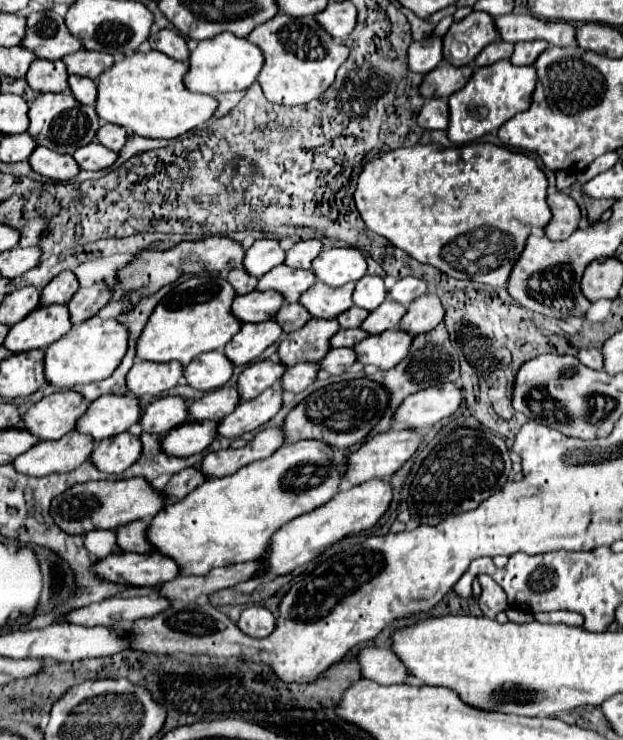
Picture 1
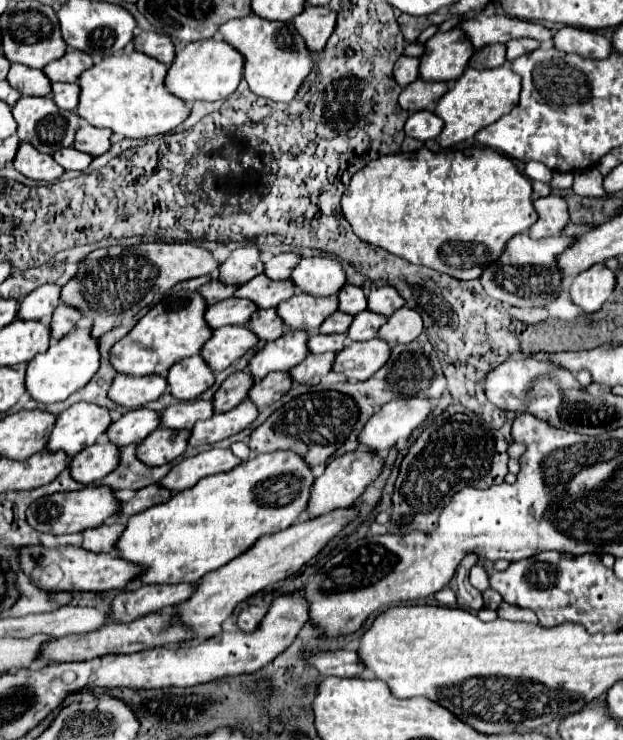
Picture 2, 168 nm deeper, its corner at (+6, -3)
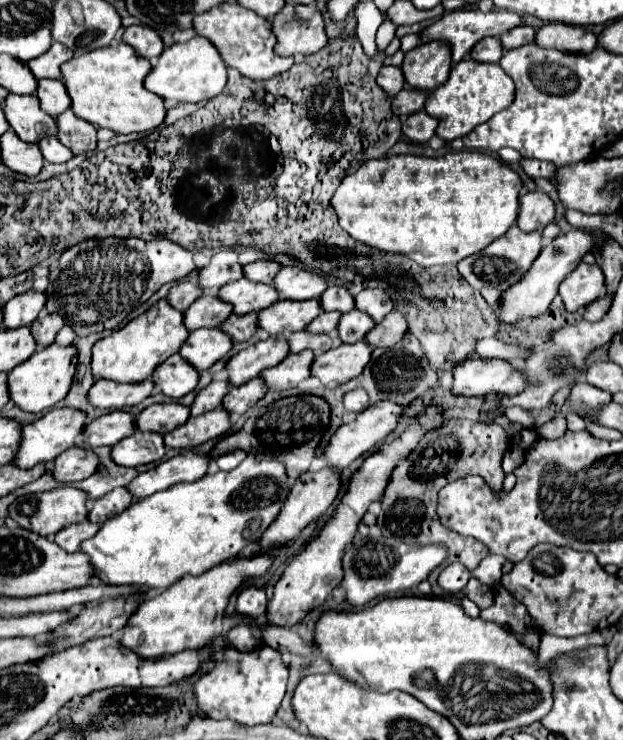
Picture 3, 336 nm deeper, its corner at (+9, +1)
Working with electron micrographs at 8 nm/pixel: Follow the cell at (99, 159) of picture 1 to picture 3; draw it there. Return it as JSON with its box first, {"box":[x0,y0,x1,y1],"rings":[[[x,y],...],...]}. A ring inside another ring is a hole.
{"box":[38,137,72,163],"rings":[[[44,137],[44,141],[38,143],[42,155],[46,161],[50,163],[66,163],[72,157],[72,151],[68,147],[64,147],[58,137]]]}

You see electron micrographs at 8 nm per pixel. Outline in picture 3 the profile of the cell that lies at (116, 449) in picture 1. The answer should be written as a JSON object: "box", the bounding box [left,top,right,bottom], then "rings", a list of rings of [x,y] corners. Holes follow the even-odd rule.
{"box":[54,447,98,483],"rings":[[[72,447],[64,451],[60,457],[54,461],[54,479],[58,483],[76,483],[88,479],[96,467],[98,467],[98,457],[84,447]]]}

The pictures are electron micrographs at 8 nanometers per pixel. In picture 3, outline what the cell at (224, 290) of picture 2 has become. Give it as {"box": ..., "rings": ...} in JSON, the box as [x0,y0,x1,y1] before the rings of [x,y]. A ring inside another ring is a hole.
{"box":[166,281,204,311],"rings":[[[182,281],[182,283],[174,283],[172,285],[172,289],[168,291],[168,295],[166,295],[166,301],[174,307],[174,309],[178,309],[178,311],[186,311],[190,305],[192,305],[192,301],[196,301],[196,297],[200,297],[204,291],[198,287],[198,285],[194,285],[194,283],[188,283],[188,281]]]}

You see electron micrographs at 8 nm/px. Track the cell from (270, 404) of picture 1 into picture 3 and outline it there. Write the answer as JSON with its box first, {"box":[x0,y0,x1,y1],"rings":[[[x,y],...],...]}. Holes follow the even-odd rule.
{"box":[164,407,230,449],"rings":[[[220,407],[198,417],[190,417],[184,425],[174,429],[172,433],[166,433],[164,443],[174,449],[198,447],[210,439],[224,435],[228,429],[230,429],[228,413]]]}

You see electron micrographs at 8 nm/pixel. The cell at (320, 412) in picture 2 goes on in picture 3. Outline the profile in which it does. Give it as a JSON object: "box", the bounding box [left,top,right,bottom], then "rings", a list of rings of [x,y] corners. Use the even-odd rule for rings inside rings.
{"box":[212,395,330,479],"rings":[[[294,395],[278,399],[276,403],[262,407],[258,413],[246,419],[244,427],[224,439],[220,439],[212,449],[212,461],[232,449],[242,449],[254,457],[276,457],[284,461],[288,477],[296,479],[308,471],[312,459],[316,457],[316,445],[322,439],[322,431],[330,423],[330,405],[322,397],[314,395]]]}

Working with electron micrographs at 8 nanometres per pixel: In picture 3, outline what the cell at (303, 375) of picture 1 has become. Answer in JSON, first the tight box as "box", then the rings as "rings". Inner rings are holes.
{"box":[222,379,266,415],"rings":[[[252,379],[240,387],[232,387],[226,397],[222,399],[222,407],[230,413],[230,415],[242,415],[246,413],[258,399],[262,399],[266,393],[264,381]]]}

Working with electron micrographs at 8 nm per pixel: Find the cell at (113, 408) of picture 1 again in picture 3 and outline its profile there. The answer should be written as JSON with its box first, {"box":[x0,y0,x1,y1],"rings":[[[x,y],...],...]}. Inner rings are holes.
{"box":[12,409,86,469],"rings":[[[52,409],[52,411],[48,411],[44,417],[36,419],[34,423],[30,423],[22,429],[22,439],[20,439],[18,451],[12,459],[12,465],[20,467],[20,469],[30,469],[38,463],[54,461],[62,451],[66,451],[74,445],[74,437],[78,433],[82,433],[84,423],[86,423],[86,415],[80,413],[78,409]]]}

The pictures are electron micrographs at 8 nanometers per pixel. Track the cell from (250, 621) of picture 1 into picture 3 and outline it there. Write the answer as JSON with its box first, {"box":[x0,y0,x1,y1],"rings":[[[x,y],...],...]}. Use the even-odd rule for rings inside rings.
{"box":[236,587,266,619],"rings":[[[244,587],[238,593],[238,601],[236,601],[236,611],[242,615],[248,615],[252,619],[258,619],[266,613],[266,591],[262,587]]]}

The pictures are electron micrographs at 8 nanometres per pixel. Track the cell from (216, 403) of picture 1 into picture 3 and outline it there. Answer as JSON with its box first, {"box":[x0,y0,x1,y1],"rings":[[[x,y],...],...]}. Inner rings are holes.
{"box":[136,403,190,433],"rings":[[[156,403],[150,405],[146,409],[142,409],[142,413],[136,417],[136,427],[140,431],[152,431],[152,433],[170,433],[172,429],[180,427],[186,423],[186,419],[190,417],[188,407],[180,405],[180,403]]]}

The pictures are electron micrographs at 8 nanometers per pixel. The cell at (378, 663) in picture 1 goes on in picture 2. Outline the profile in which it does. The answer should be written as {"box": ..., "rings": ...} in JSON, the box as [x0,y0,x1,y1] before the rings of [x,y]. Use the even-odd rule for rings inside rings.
{"box":[309,651,365,677],"rings":[[[335,651],[335,653],[321,653],[309,659],[313,667],[319,669],[321,675],[335,675],[335,677],[357,677],[365,671],[365,665],[359,661],[357,651]]]}

